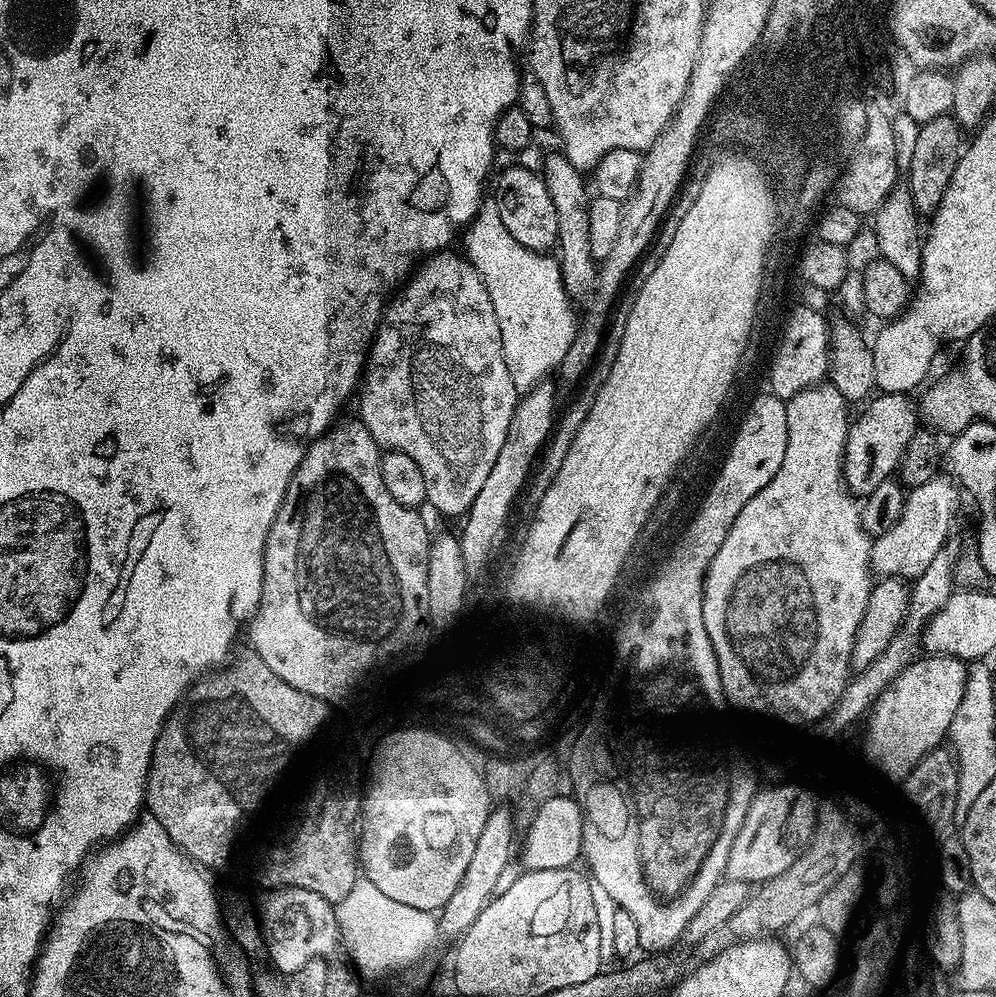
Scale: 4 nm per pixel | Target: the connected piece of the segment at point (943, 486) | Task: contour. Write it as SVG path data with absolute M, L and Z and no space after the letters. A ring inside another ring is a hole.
M944 474L944 476L933 475L932 480L911 489L904 499L904 509L900 519L889 523L875 537L872 545L873 573L879 574L881 577L898 576L901 578L915 578L924 573L926 566L930 566L930 562L934 562L934 554L938 554L944 549L945 544L949 543L948 531L951 530L952 523L956 520L956 507L960 504L960 496L962 497L962 492L957 481L948 474Z

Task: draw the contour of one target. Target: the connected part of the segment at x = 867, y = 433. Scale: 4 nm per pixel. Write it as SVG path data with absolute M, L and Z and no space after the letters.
M903 392L873 395L865 405L866 410L849 423L844 447L844 481L853 495L866 498L874 492L874 486L899 469L900 460L918 429L918 404L912 398Z

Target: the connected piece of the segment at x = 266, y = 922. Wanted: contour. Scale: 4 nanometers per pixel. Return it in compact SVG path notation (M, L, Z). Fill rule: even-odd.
M268 888L260 896L258 915L267 944L266 954L272 958L271 967L285 977L291 978L307 963L324 960L341 951L336 905L322 898L322 894L314 894L314 890Z

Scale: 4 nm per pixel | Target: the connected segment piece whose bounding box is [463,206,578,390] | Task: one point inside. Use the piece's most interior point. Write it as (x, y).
(535, 315)

